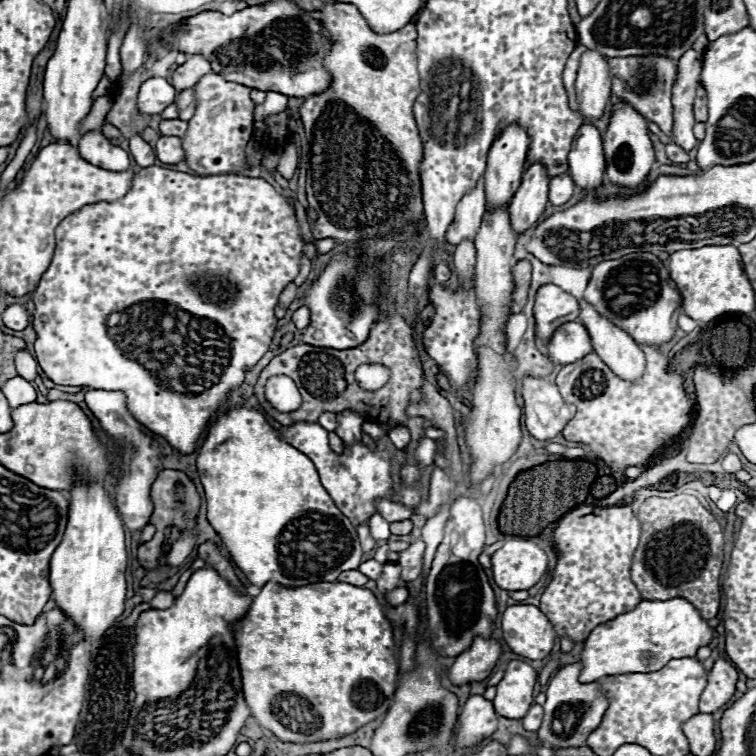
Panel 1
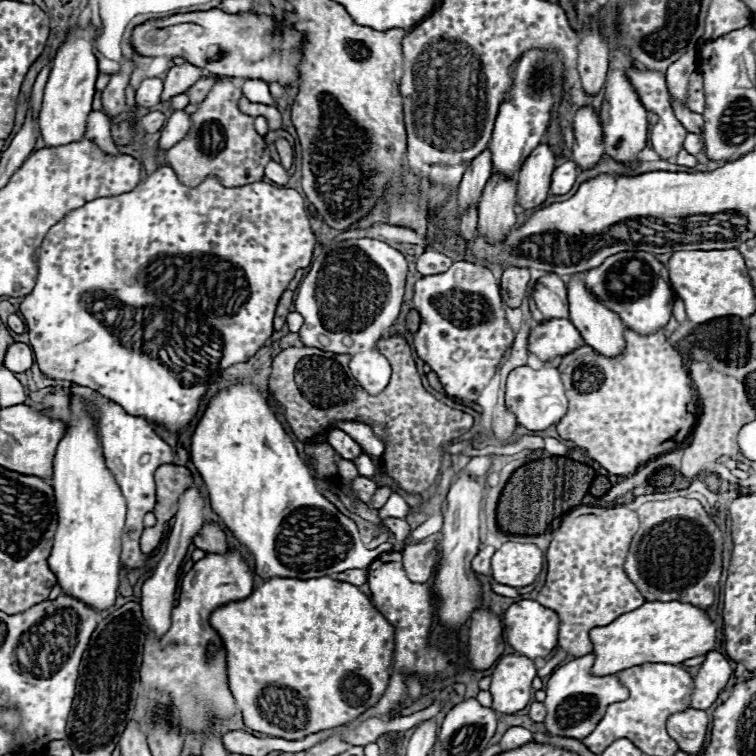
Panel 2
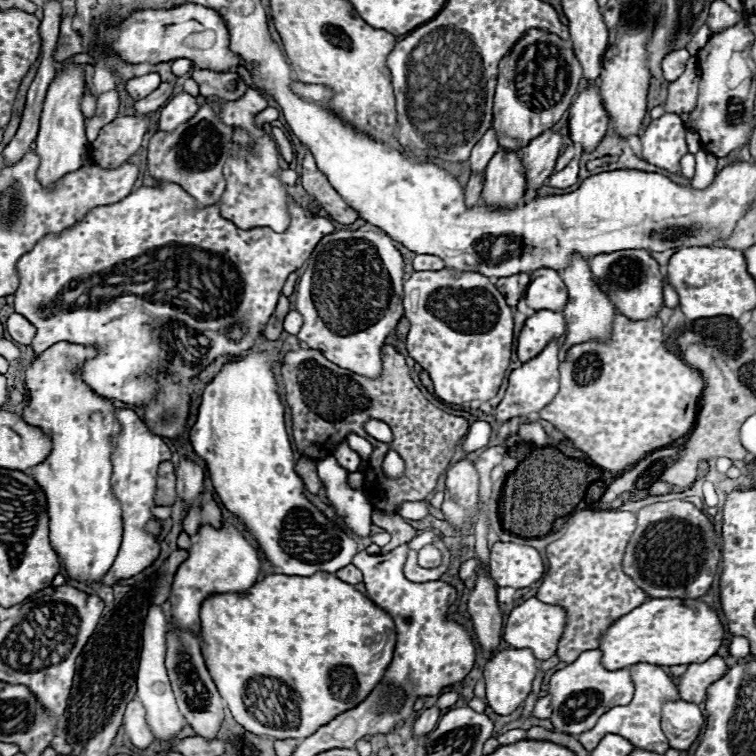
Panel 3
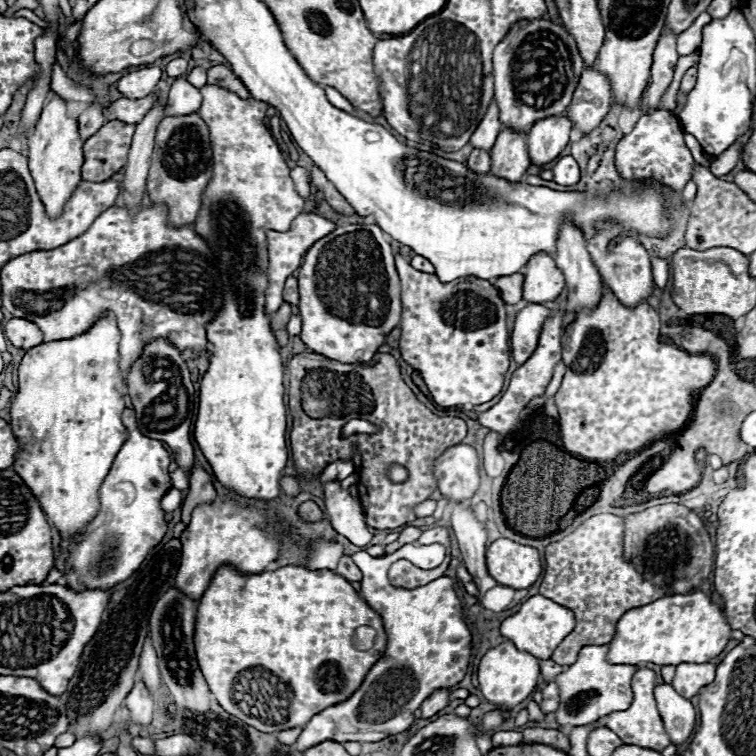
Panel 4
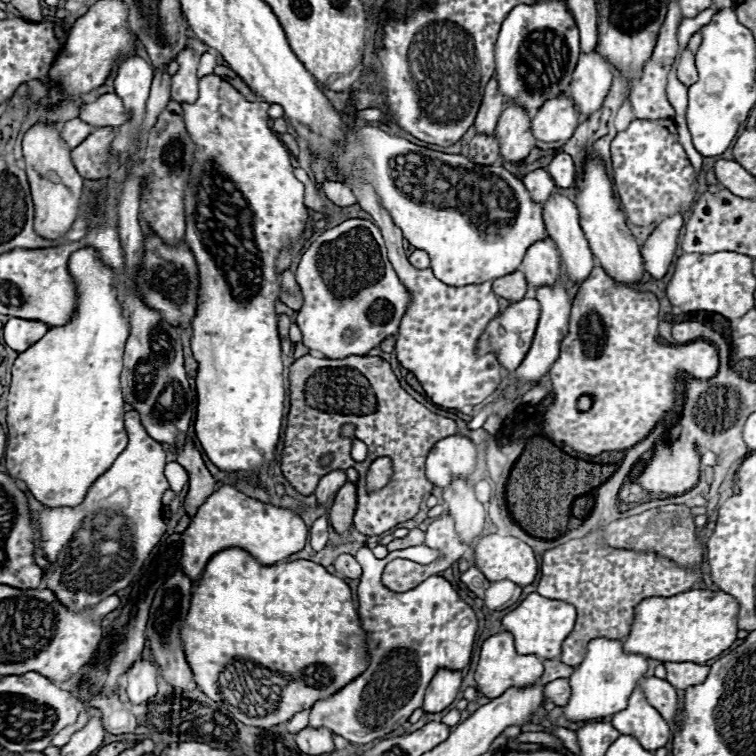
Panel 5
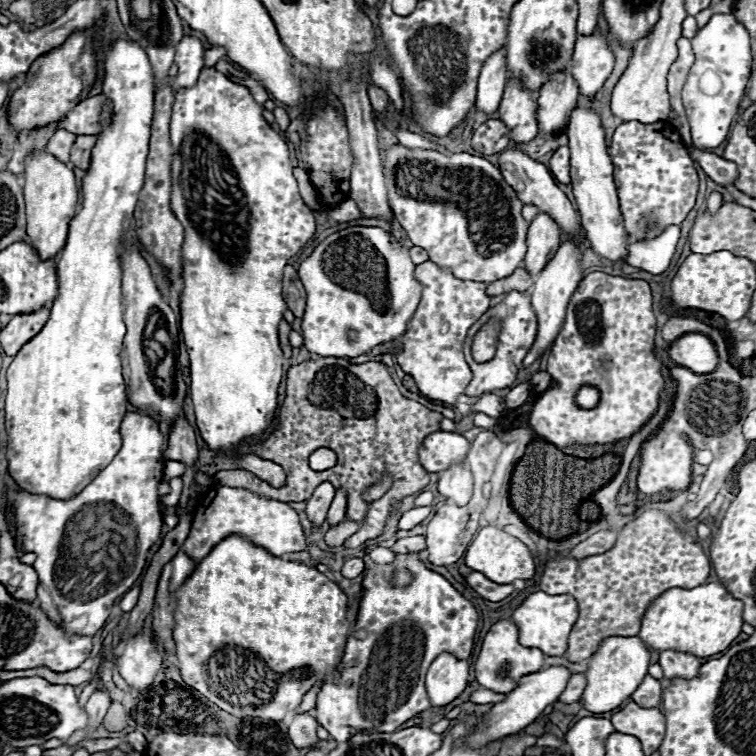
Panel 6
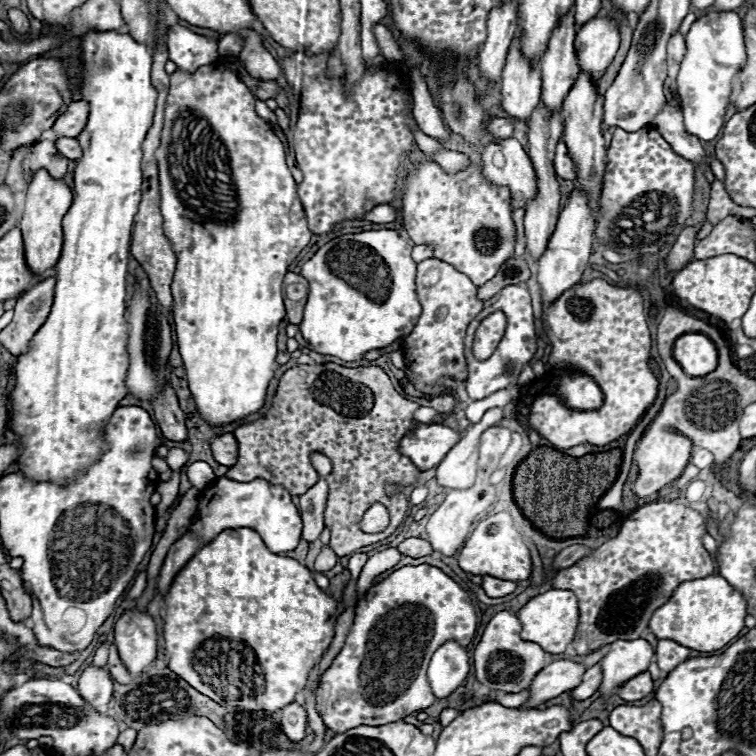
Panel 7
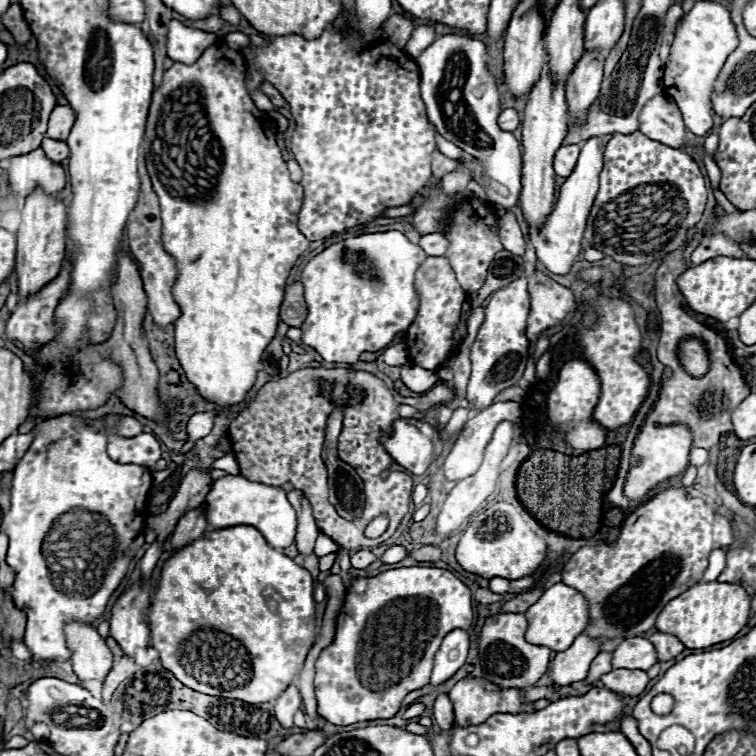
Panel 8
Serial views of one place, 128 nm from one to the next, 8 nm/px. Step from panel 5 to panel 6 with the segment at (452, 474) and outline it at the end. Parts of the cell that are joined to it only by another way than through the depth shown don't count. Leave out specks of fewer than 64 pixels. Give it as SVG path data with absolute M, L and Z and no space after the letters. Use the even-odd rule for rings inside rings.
M438 430L426 436L418 456L420 456L420 464L428 472L444 472L452 464L464 462L468 450L470 450L470 442L462 434Z

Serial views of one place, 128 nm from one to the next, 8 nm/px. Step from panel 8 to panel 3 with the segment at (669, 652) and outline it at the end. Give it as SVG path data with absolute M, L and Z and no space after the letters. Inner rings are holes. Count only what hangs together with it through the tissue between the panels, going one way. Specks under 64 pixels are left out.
M712 656L700 664L690 664L678 684L682 700L692 702L692 704L702 704L706 700L708 688L716 680L720 680L726 674L726 670L728 670L728 666L726 666L724 658L720 658L720 656Z

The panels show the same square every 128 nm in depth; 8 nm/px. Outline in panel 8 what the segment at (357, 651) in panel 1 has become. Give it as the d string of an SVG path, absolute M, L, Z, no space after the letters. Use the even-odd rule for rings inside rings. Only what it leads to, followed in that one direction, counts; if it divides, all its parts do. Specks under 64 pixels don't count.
M254 526L212 530L166 560L154 602L146 612L152 628L150 644L160 652L162 666L196 692L210 696L220 692L224 698L254 706L274 702L300 674L306 654L318 638L318 632L314 632L316 602L312 592L312 574L270 548Z

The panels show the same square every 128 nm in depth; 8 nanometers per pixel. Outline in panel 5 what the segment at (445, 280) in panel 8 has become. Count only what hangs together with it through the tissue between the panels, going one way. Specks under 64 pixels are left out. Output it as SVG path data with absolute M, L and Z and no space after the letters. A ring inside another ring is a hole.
M352 186L352 192L358 198L362 210L368 212L374 218L376 226L382 230L388 248L388 258L398 278L410 292L410 306L402 316L400 330L396 334L398 362L406 370L414 372L414 376L426 390L426 396L434 404L442 408L462 408L466 404L472 406L480 404L486 396L490 396L498 388L504 372L494 352L488 352L484 356L476 354L478 338L482 336L484 328L496 318L496 312L500 312L496 304L496 294L492 292L492 282L446 286L438 278L434 278L430 268L428 270L414 268L404 254L402 232L398 232L388 212L380 206L374 190L370 186Z

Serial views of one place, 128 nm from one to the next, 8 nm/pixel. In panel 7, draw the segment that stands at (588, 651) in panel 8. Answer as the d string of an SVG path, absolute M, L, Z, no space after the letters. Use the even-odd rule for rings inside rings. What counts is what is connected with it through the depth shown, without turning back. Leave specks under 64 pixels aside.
M556 660L548 664L534 676L532 684L528 686L530 698L520 708L538 708L540 704L568 692L570 688L576 688L582 682L582 672L586 672L586 668L572 660Z

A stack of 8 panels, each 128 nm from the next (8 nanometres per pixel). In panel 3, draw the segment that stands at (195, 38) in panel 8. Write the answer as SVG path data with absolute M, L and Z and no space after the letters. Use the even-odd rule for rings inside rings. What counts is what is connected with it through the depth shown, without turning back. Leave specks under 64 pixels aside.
M182 92L178 96L174 96L160 112L160 120L158 126L162 132L174 132L180 124L186 124L196 112L198 112L200 104L196 104L196 98Z

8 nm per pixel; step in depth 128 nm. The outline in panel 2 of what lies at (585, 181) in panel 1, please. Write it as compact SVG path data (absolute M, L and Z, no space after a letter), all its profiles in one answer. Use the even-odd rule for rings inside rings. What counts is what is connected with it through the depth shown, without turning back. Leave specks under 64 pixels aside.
M586 106L574 114L572 124L574 124L576 140L572 146L570 160L576 162L576 166L580 170L590 170L604 156L604 140L602 140L600 118L596 116L596 112L590 106Z

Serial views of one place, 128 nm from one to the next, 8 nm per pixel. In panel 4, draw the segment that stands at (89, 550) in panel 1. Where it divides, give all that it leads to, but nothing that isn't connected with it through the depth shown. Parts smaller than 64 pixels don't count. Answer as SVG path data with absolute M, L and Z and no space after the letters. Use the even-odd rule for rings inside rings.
M104 316L90 332L74 340L44 342L26 352L18 366L18 394L12 398L10 426L22 450L16 456L14 470L26 480L26 486L38 496L48 520L62 538L74 538L100 512L100 486L114 462L114 456L128 438L120 420L124 410L124 394L118 390L122 376L118 372L118 342L120 330L112 316Z

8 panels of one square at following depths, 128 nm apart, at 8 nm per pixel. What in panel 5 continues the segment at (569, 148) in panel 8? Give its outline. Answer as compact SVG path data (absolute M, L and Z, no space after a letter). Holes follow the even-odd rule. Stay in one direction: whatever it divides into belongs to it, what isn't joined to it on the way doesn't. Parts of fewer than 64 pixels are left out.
M558 154L558 156L554 156L554 160L550 162L550 166L548 166L548 172L550 172L550 176L554 178L554 182L556 182L556 186L558 188L570 188L570 186L574 186L574 182L576 182L576 168L574 168L574 162L572 162L572 158L568 156L568 154Z

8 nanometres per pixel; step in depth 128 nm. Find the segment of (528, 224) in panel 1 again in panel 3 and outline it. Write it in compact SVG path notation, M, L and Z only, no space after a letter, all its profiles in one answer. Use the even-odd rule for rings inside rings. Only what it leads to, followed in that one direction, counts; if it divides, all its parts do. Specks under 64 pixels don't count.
M546 130L542 136L534 138L524 150L520 150L526 184L530 188L540 190L546 184L546 180L554 172L556 158L560 156L560 148L562 148L560 134Z

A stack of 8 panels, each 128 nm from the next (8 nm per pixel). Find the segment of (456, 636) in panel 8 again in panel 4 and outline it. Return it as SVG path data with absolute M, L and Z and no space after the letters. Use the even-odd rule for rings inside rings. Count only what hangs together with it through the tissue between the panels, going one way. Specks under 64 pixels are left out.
M440 688L438 692L434 692L430 698L426 698L420 706L422 710L422 718L432 718L434 714L438 714L442 708L448 706L448 694L450 690L448 688Z

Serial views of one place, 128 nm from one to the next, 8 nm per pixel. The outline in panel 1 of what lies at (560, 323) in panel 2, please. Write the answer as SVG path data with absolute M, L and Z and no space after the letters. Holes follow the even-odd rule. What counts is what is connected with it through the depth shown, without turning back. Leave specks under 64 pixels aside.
M566 322L558 332L554 332L548 348L548 358L554 364L572 364L592 352L592 342L588 330L582 322Z

